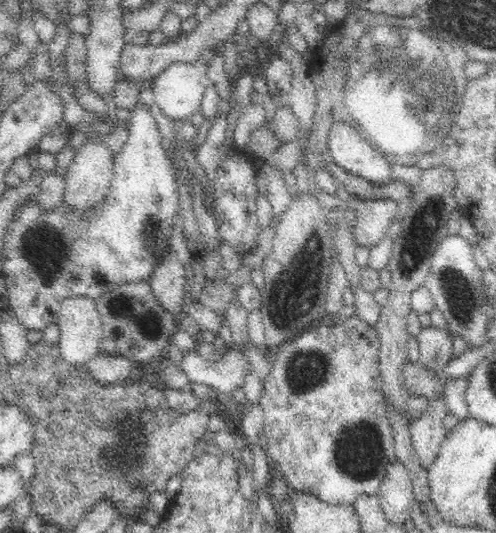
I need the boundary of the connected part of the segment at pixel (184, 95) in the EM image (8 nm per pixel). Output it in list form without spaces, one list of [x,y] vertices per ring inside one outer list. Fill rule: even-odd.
[[[199,62],[173,63],[153,79],[153,105],[171,121],[188,121],[200,109],[204,89],[209,84],[206,69]]]

